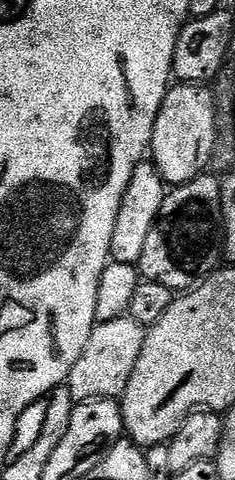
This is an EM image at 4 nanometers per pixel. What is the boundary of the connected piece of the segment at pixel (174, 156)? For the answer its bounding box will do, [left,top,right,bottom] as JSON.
[150,83,215,184]

